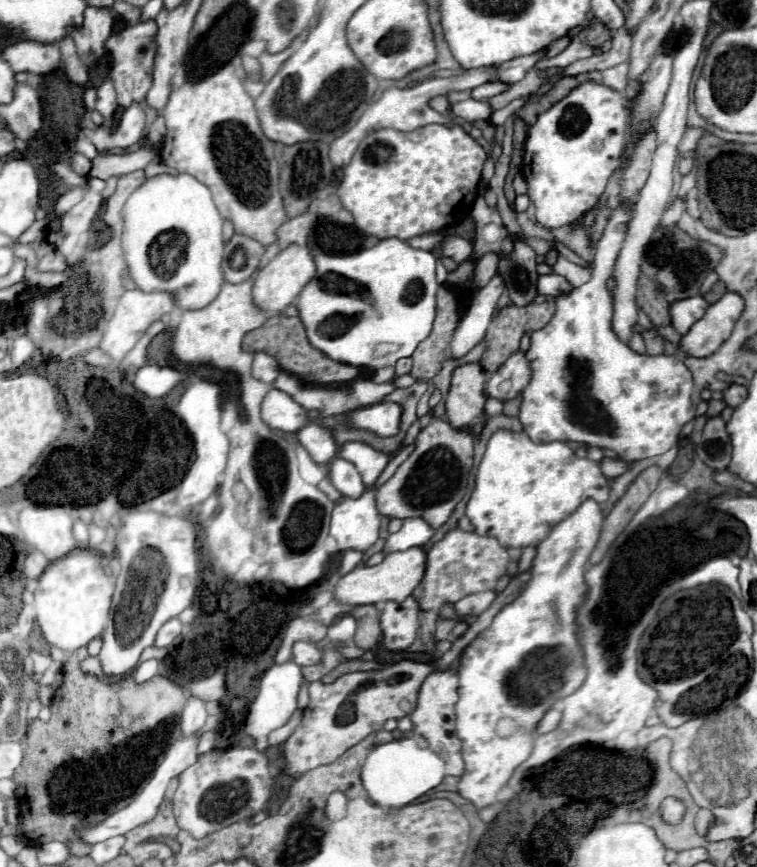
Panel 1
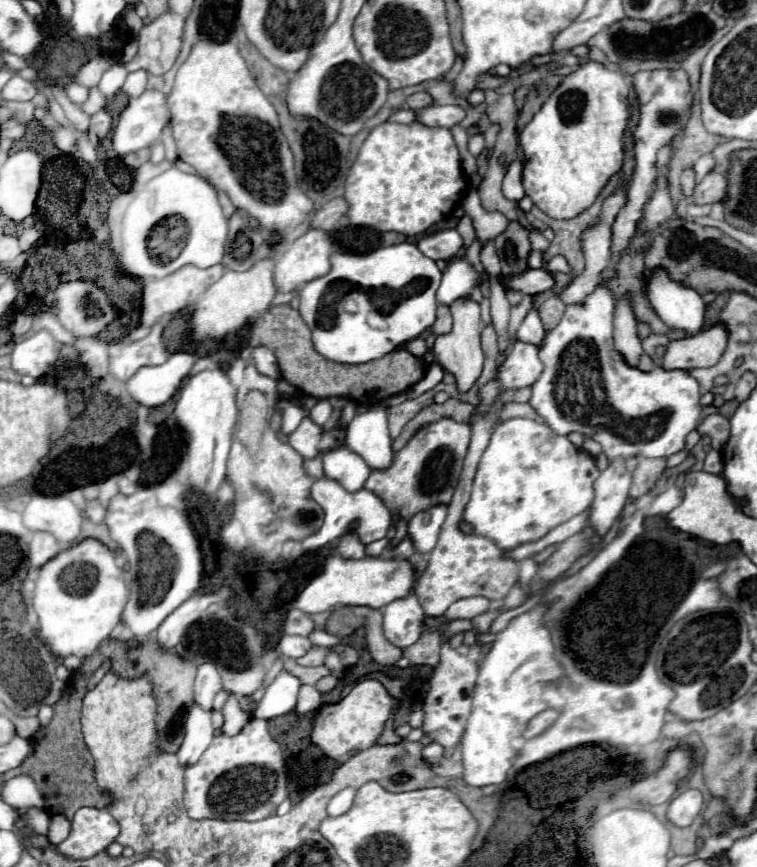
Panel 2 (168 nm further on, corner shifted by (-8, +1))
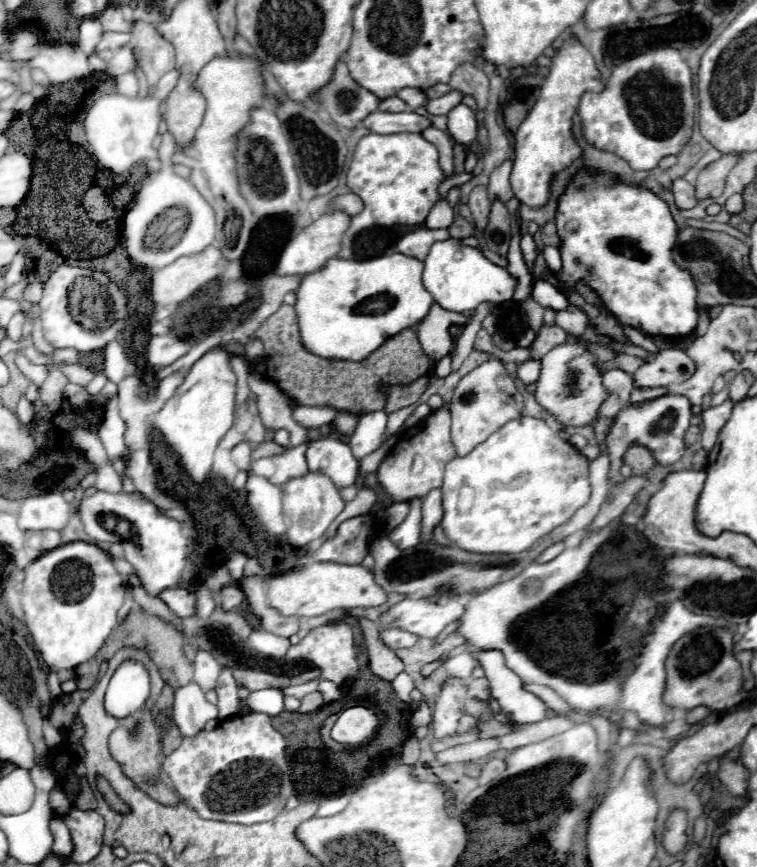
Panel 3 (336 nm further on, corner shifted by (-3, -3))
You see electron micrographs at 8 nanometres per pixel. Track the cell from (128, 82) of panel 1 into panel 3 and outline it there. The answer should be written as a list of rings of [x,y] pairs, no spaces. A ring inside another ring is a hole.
[[[117,78],[117,92],[129,98],[135,98],[139,92],[139,80],[137,78]]]

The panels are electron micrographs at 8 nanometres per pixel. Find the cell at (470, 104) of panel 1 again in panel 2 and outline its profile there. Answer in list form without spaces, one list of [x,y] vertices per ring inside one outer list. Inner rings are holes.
[[[450,104],[450,106],[428,106],[422,108],[422,124],[426,126],[444,126],[444,128],[452,128],[454,124],[462,122],[466,118],[466,110],[458,104]]]

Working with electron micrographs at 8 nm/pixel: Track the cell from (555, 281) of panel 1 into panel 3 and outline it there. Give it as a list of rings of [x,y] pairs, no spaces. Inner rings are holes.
[[[447,238],[443,242],[435,242],[425,258],[423,284],[433,294],[435,302],[447,310],[459,314],[471,314],[481,302],[509,302],[513,300],[515,278],[501,266],[487,260],[479,248],[471,248],[461,244],[457,238]]]

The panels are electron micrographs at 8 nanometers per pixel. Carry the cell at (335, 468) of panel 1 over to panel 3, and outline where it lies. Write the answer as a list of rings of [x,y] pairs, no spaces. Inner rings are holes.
[[[335,436],[311,440],[305,452],[311,472],[321,472],[333,480],[337,488],[353,486],[359,474],[359,462],[351,448]]]

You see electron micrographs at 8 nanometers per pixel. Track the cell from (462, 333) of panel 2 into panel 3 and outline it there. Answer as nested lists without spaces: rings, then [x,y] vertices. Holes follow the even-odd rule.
[[[433,304],[429,314],[419,322],[417,336],[425,354],[433,360],[441,360],[455,350],[455,340],[449,334],[451,324],[467,324],[467,316]]]

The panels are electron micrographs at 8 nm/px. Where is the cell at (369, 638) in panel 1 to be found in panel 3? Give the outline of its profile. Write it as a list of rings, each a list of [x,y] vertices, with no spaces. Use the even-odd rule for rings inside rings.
[[[361,618],[359,626],[361,626],[365,642],[367,642],[371,672],[375,676],[379,676],[381,680],[393,682],[393,678],[403,672],[403,662],[395,656],[395,652],[391,648],[387,648],[381,642],[381,638],[379,638],[379,624],[377,622]]]

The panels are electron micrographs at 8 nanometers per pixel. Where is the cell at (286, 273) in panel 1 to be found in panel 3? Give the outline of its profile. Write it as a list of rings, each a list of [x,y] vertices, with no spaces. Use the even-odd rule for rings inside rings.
[[[333,210],[323,214],[319,220],[315,220],[311,226],[303,228],[283,250],[279,264],[277,264],[277,274],[309,274],[315,272],[317,268],[323,268],[327,264],[329,258],[337,256],[337,252],[341,250],[341,238],[347,232],[351,224],[351,216],[341,212],[341,210]]]

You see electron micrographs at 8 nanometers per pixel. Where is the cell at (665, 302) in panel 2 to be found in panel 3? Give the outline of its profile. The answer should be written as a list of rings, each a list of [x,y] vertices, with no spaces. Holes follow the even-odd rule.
[[[581,168],[573,180],[567,184],[565,192],[559,196],[557,200],[557,212],[555,212],[555,226],[557,226],[557,236],[559,236],[559,252],[561,252],[561,260],[563,260],[563,266],[561,270],[557,272],[557,288],[567,294],[567,290],[571,292],[577,292],[577,284],[579,282],[585,282],[599,298],[601,302],[605,304],[605,308],[613,314],[613,318],[617,320],[617,324],[621,326],[633,326],[637,328],[639,332],[643,332],[645,336],[659,336],[659,338],[673,338],[673,336],[687,336],[695,330],[697,326],[697,316],[699,316],[699,310],[697,310],[697,288],[695,288],[695,282],[691,278],[691,274],[683,268],[679,268],[675,262],[673,262],[673,246],[675,246],[675,240],[677,240],[677,224],[671,216],[671,210],[667,206],[665,200],[661,200],[655,192],[647,190],[647,188],[641,188],[637,184],[629,184],[625,182],[623,178],[611,174],[611,172],[595,172],[595,170],[587,170],[587,168]]]

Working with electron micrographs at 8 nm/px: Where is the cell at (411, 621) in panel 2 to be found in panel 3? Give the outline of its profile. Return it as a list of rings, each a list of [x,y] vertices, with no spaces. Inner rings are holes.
[[[391,628],[391,630],[381,630],[381,640],[391,650],[397,650],[397,648],[409,648],[409,646],[413,646],[419,640],[419,636],[411,634],[411,632],[405,632],[405,630],[399,630],[399,628]]]

